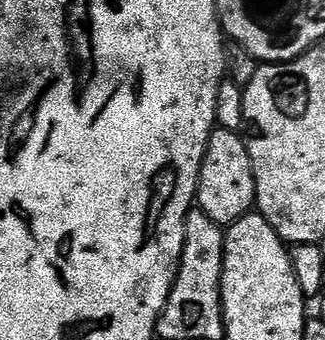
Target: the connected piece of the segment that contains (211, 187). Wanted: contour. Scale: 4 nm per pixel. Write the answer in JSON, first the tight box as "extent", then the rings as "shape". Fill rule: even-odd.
{"extent":[195,130,256,225],"shape":[[[213,130],[204,149],[200,172],[196,180],[195,202],[215,223],[227,225],[253,210],[256,202],[256,182],[245,140],[234,131]]]}

